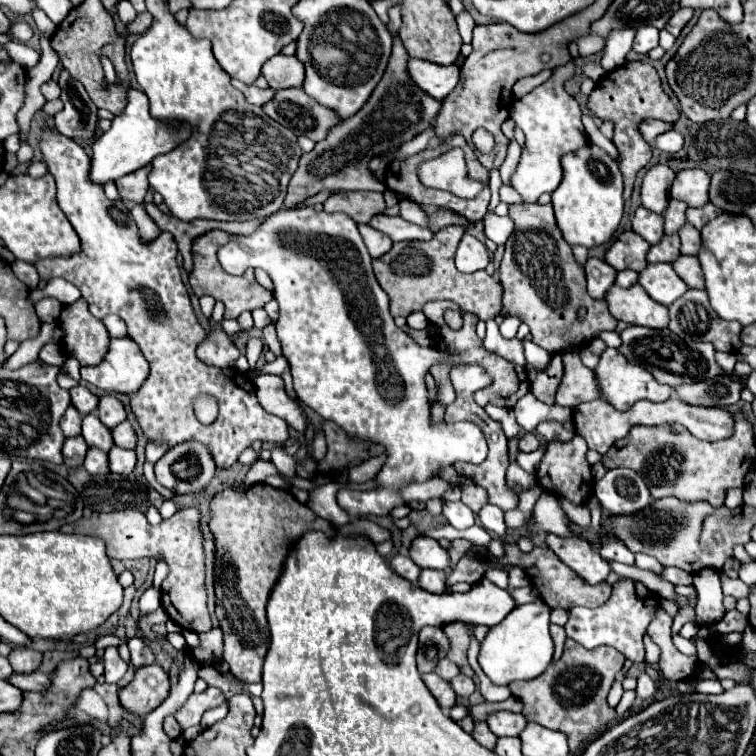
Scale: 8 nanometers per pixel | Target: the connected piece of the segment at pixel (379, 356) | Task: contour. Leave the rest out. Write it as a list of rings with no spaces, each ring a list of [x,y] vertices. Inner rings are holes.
[[[310,206],[294,210],[282,208],[266,218],[258,232],[234,236],[218,250],[218,260],[229,274],[241,275],[249,267],[260,266],[272,278],[272,294],[280,306],[276,334],[282,344],[282,354],[290,364],[298,400],[324,420],[336,422],[350,440],[366,440],[384,446],[386,462],[376,474],[376,488],[364,492],[340,488],[336,494],[338,504],[350,516],[386,516],[392,508],[406,504],[400,494],[404,486],[430,482],[438,478],[442,468],[454,466],[458,460],[480,464],[486,458],[488,446],[478,426],[470,422],[432,422],[432,400],[428,398],[424,378],[434,364],[450,360],[452,354],[430,346],[422,348],[394,324],[388,312],[388,296],[372,274],[370,254],[350,216],[340,212],[314,212]]]

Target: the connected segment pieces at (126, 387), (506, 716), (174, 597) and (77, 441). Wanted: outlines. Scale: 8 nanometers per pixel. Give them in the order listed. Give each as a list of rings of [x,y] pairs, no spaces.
[[[114,338],[106,358],[98,366],[80,368],[82,380],[106,392],[134,394],[148,378],[148,362],[134,340]]]
[[[494,712],[488,716],[488,726],[496,736],[518,736],[528,720],[522,714],[514,714],[514,712]]]
[[[182,508],[172,518],[162,520],[158,526],[150,526],[142,512],[122,510],[110,514],[92,514],[90,518],[76,520],[74,524],[64,524],[60,530],[72,534],[88,534],[104,540],[110,558],[134,560],[140,556],[146,558],[164,556],[164,560],[170,566],[170,574],[162,582],[162,608],[182,630],[208,632],[212,628],[212,622],[206,610],[204,552],[202,552],[202,534],[198,530],[198,522],[200,522],[200,512],[196,508]]]
[[[82,436],[66,438],[64,448],[62,448],[62,454],[64,454],[64,464],[66,464],[66,466],[70,466],[70,468],[82,466],[86,452],[88,452],[88,446],[86,446],[86,442],[82,440]]]

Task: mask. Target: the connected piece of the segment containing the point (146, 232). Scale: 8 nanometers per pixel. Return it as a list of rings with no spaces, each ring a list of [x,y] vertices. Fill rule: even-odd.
[[[134,204],[134,206],[130,208],[130,212],[132,212],[132,216],[134,216],[134,220],[136,220],[136,224],[138,224],[140,234],[142,234],[144,240],[152,240],[152,238],[158,236],[160,228],[150,220],[150,216],[148,216],[146,210],[142,208],[142,204]]]

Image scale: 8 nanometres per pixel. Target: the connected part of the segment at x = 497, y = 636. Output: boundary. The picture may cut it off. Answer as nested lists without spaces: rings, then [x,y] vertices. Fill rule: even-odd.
[[[542,600],[516,606],[500,624],[492,626],[484,642],[480,644],[478,662],[484,674],[496,686],[506,686],[514,680],[532,680],[540,676],[552,660],[552,638],[548,632],[550,624],[550,608],[542,604]]]

